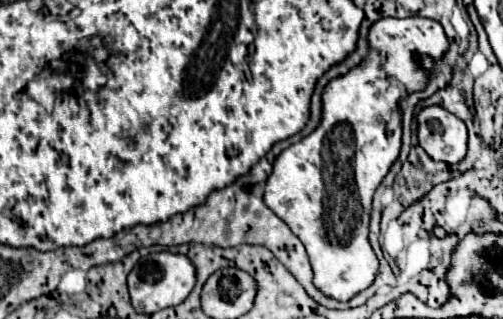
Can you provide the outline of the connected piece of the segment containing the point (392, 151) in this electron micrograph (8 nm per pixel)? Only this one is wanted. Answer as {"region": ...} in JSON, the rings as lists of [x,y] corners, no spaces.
{"region":[[[427,17],[379,19],[369,27],[367,43],[367,57],[355,69],[325,85],[321,95],[321,121],[317,129],[277,155],[273,173],[265,185],[267,207],[303,241],[315,273],[315,285],[337,301],[349,301],[353,295],[367,289],[379,267],[367,239],[371,197],[399,155],[401,111],[397,103],[409,93],[423,89],[427,83],[427,71],[413,63],[413,53],[427,53],[437,59],[449,47],[441,23]]]}

